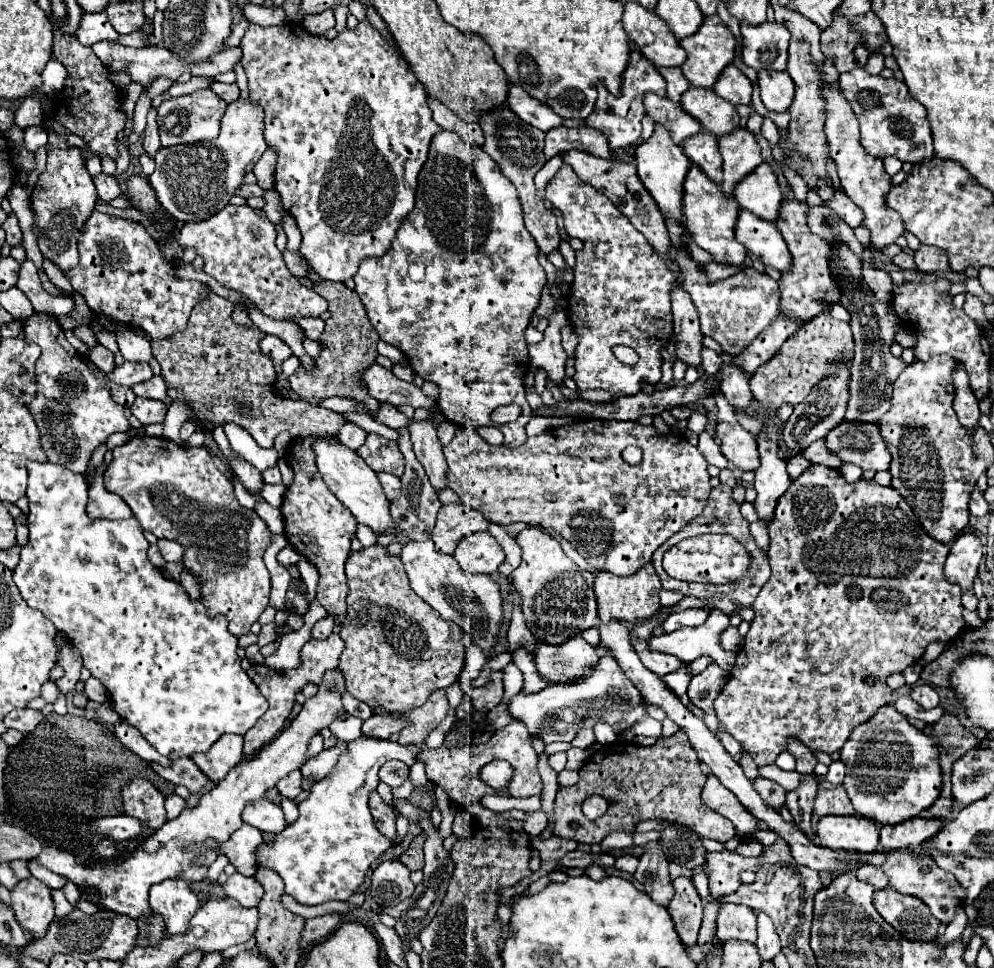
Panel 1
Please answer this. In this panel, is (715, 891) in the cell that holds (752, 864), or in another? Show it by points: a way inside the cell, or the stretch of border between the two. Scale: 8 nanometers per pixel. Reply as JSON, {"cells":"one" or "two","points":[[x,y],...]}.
{"cells":"one","points":[[734,870],[721,890]]}

